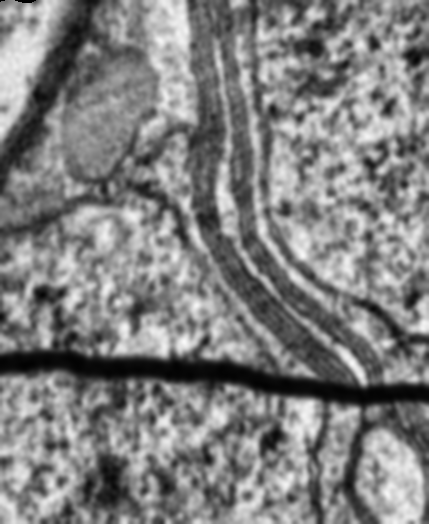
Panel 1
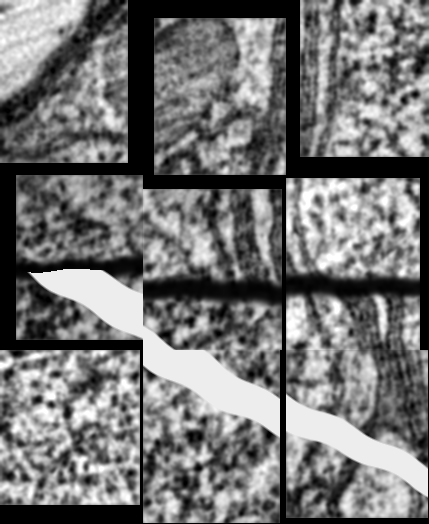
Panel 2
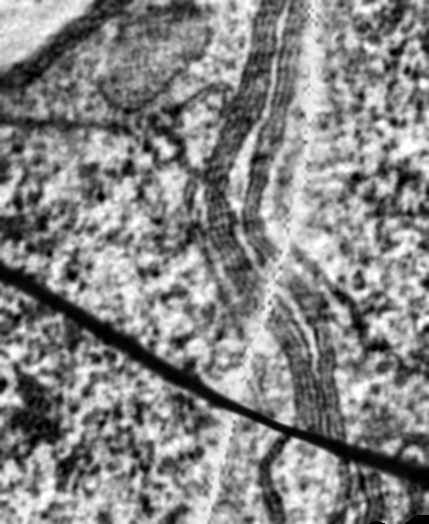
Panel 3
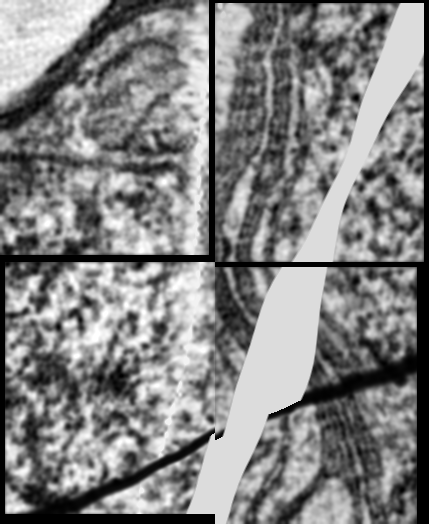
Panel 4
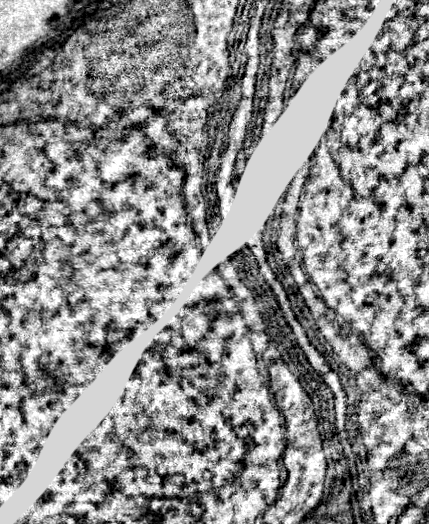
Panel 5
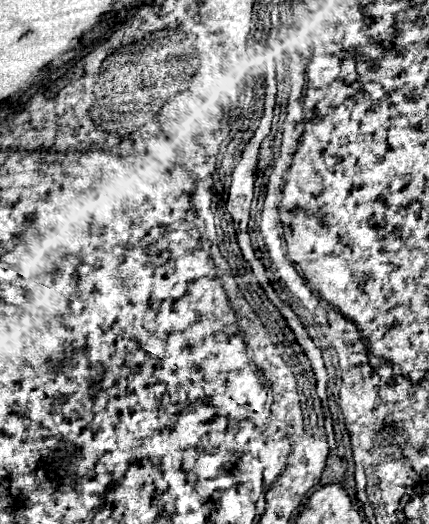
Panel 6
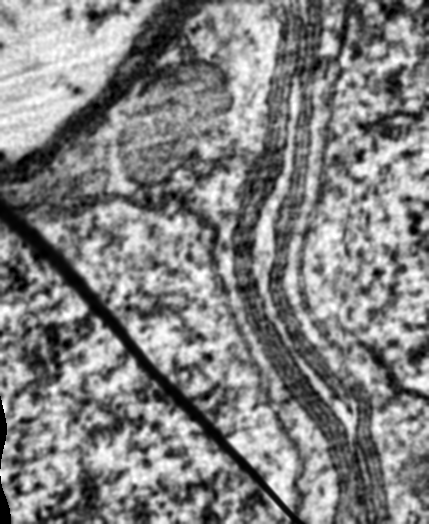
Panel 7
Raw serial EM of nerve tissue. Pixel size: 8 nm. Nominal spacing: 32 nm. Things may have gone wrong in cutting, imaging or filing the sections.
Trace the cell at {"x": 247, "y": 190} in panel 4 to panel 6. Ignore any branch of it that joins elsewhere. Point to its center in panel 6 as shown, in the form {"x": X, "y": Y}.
{"x": 242, "y": 191}

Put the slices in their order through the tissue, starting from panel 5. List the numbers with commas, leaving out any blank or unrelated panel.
5, 2, 7, 1, 6, 3, 4

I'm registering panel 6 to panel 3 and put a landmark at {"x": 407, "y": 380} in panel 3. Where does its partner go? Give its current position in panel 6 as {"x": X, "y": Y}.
{"x": 416, "y": 393}

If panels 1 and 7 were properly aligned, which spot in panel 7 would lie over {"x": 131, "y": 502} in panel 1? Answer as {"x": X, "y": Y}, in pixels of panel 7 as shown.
{"x": 102, "y": 521}

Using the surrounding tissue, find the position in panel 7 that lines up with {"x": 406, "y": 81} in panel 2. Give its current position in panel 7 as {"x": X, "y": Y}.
{"x": 397, "y": 139}

